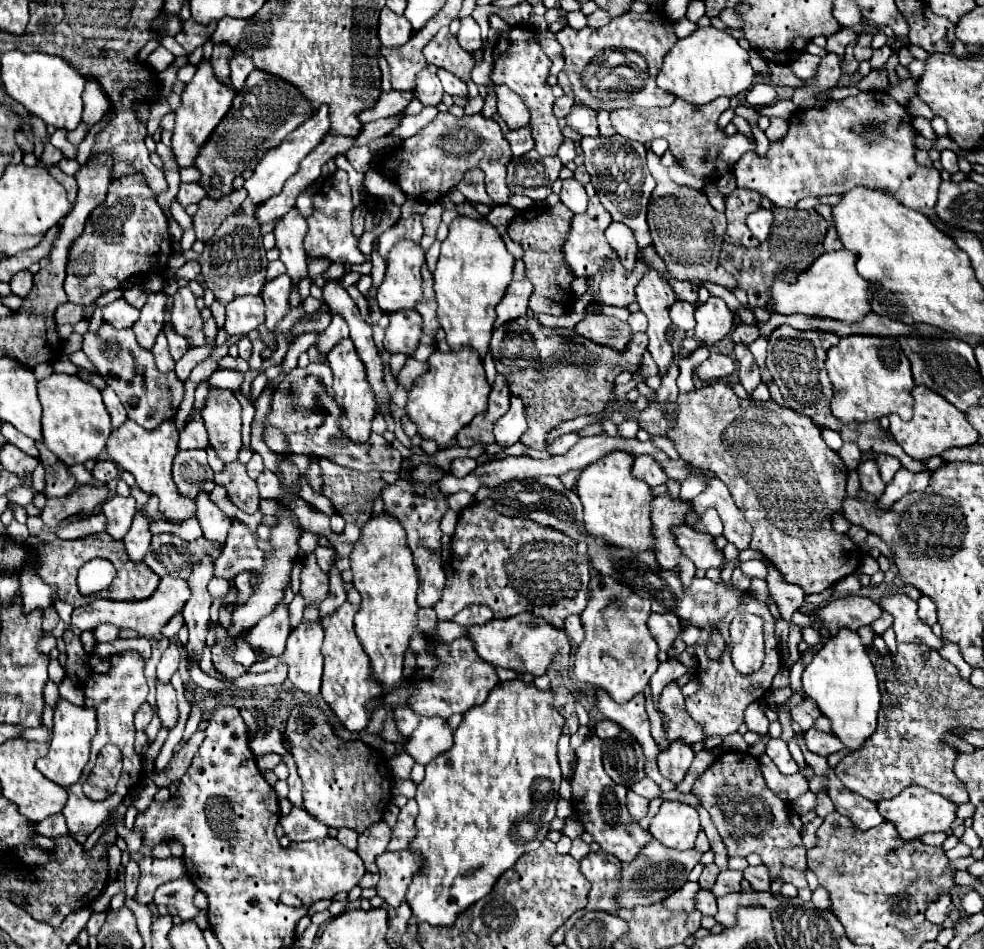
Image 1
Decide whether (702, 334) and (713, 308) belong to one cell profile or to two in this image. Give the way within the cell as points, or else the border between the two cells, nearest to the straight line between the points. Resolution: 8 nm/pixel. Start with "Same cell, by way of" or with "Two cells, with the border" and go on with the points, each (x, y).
Same cell, by way of (704, 320)

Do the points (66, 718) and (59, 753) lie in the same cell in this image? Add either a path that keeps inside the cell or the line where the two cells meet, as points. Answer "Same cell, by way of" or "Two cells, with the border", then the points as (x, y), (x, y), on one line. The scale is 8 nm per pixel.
Same cell, by way of (63, 742)

